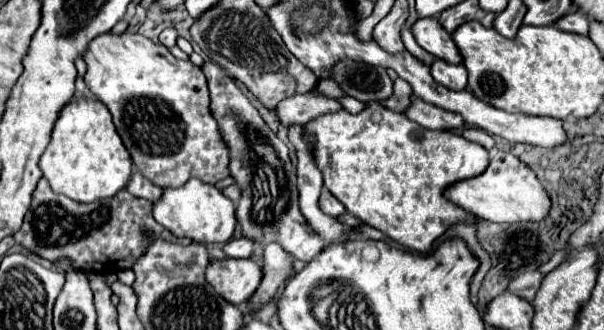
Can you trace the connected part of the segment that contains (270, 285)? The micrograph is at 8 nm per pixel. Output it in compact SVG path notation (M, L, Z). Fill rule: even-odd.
M265 244L261 272L263 272L263 278L257 292L247 302L247 308L249 308L247 314L259 310L265 304L275 302L279 288L283 288L289 282L289 278L295 276L293 256L287 250L283 250L281 244Z

